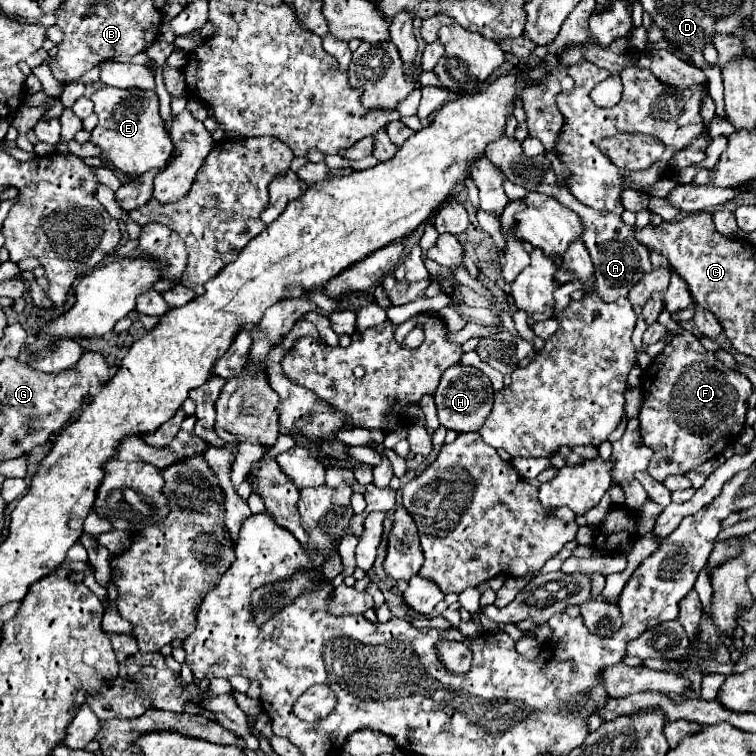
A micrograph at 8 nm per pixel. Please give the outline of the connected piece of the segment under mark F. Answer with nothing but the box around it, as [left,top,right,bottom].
[639,329,751,483]

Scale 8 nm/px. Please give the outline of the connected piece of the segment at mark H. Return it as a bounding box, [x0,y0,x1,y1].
[435,365,493,431]

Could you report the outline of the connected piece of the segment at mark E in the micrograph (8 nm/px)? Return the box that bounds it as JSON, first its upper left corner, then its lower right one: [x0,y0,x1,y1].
[91,87,173,175]

